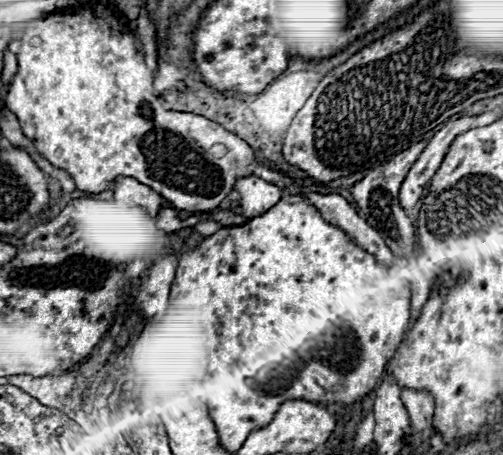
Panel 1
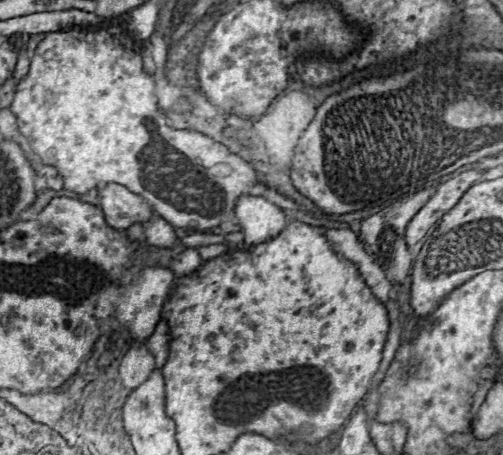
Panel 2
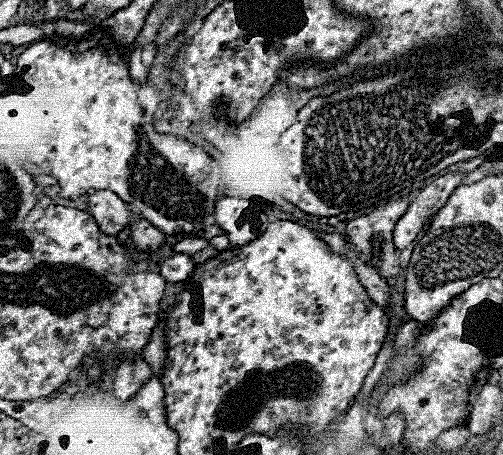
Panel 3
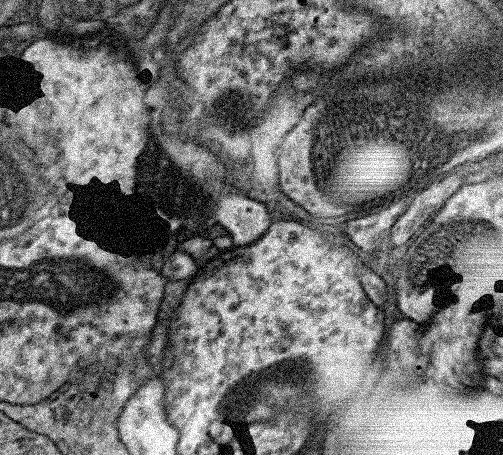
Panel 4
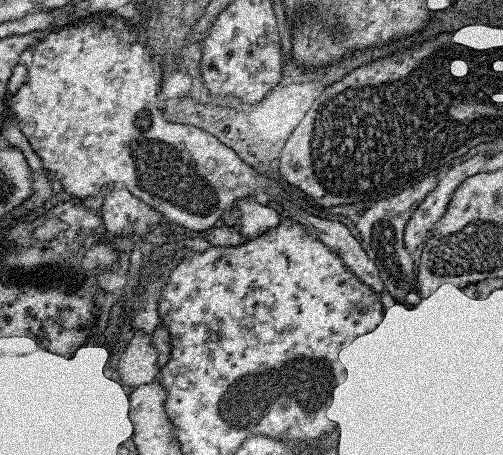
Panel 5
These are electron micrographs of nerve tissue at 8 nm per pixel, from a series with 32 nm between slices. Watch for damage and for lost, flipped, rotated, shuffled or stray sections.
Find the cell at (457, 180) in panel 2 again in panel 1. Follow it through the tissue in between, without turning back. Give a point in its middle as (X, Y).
(428, 162)

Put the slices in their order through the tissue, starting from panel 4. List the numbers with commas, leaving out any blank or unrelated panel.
4, 3, 2, 1, 5

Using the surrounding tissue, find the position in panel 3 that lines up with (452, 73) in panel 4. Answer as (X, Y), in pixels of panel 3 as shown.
(449, 69)

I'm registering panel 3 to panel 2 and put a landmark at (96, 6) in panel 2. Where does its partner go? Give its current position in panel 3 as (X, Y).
(79, 14)

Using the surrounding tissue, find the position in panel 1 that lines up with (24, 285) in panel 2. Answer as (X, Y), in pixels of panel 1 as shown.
(46, 281)

